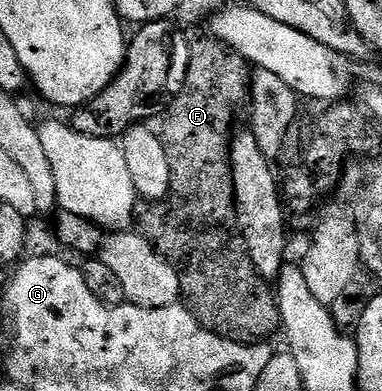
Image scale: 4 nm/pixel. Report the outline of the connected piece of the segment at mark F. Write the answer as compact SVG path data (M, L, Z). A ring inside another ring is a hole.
M205 38L206 40L194 40L190 44L190 61L186 64L186 72L184 68L184 79L181 81L180 87L170 102L170 107L165 109L164 117L166 121L160 127L160 135L162 145L168 154L168 166L170 167L170 192L164 200L150 202L145 205L137 213L136 228L141 235L145 236L149 244L161 254L169 264L176 270L178 281L182 287L181 299L189 308L192 315L197 318L209 332L216 333L226 340L231 340L237 344L261 344L269 341L270 335L275 331L279 331L282 319L280 318L280 310L278 309L278 298L275 289L263 278L256 270L256 266L252 266L252 258L248 258L248 246L242 237L242 228L238 225L238 211L234 205L234 182L232 180L232 166L230 165L230 141L234 128L234 104L238 104L247 99L248 89L250 87L250 78L252 75L251 65L240 54L233 52L231 48L215 40L213 38Z

